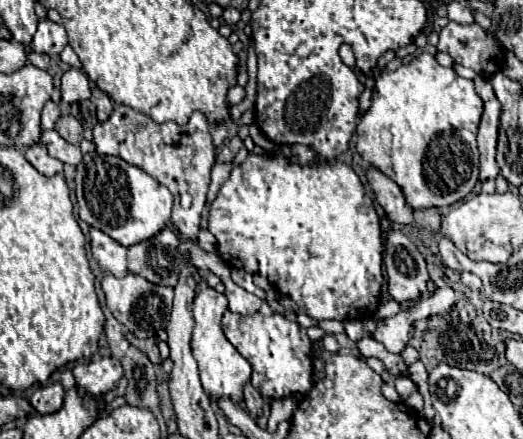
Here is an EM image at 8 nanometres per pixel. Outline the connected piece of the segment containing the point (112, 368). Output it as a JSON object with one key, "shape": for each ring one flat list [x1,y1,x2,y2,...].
{"shape":[[103,357,73,369,77,387,91,395,105,395,109,389,117,387,117,381,123,375,123,367,115,357]]}

